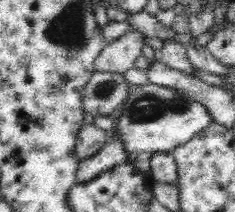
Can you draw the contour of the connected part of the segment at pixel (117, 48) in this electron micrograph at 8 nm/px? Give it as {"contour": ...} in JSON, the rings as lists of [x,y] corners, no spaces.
{"contour":[[[130,29],[124,36],[107,43],[102,49],[102,54],[96,58],[96,71],[126,73],[135,67],[134,62],[142,54],[141,49],[145,46],[144,37],[139,31]]]}

